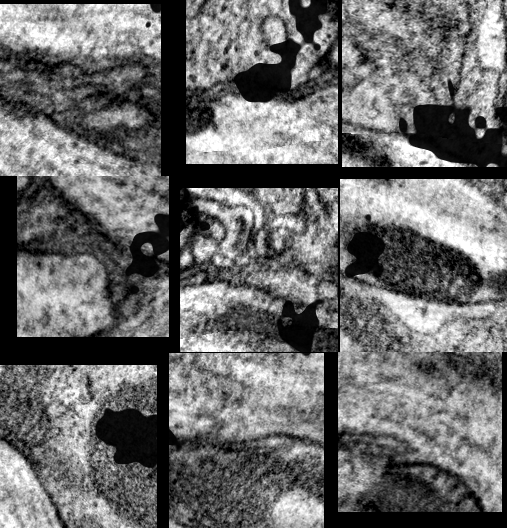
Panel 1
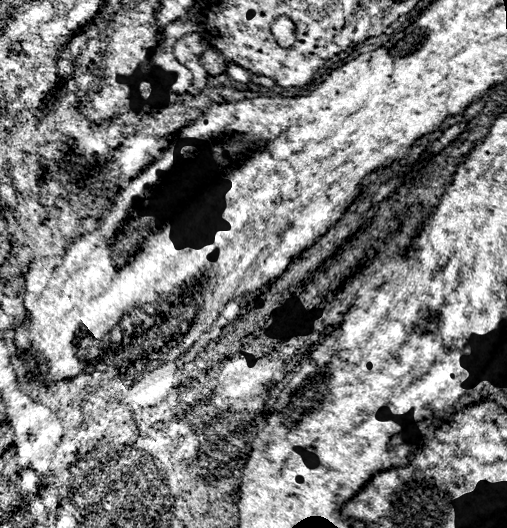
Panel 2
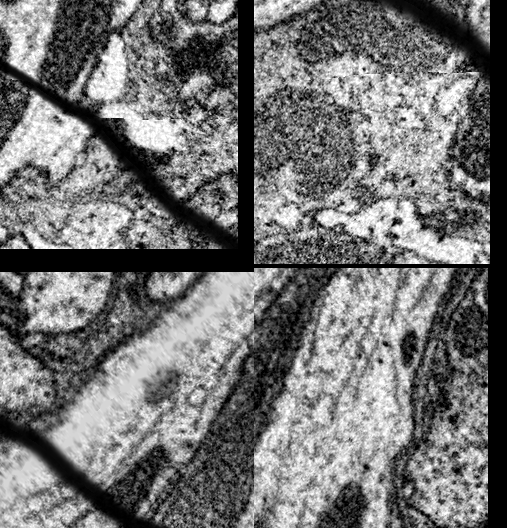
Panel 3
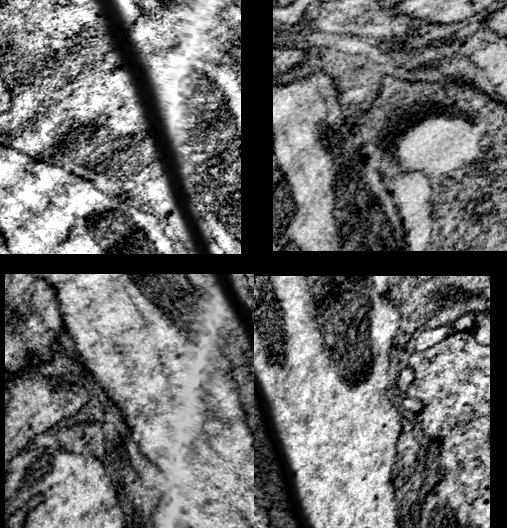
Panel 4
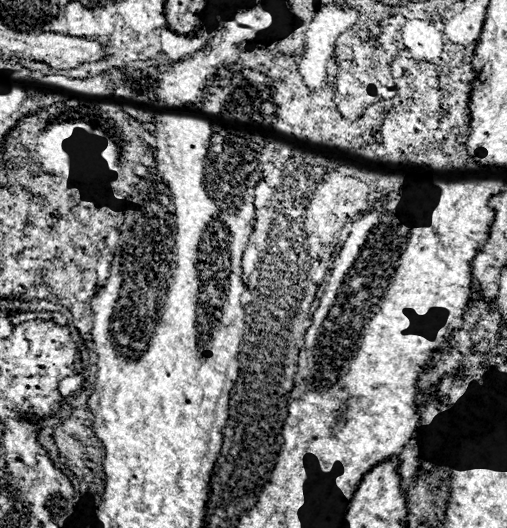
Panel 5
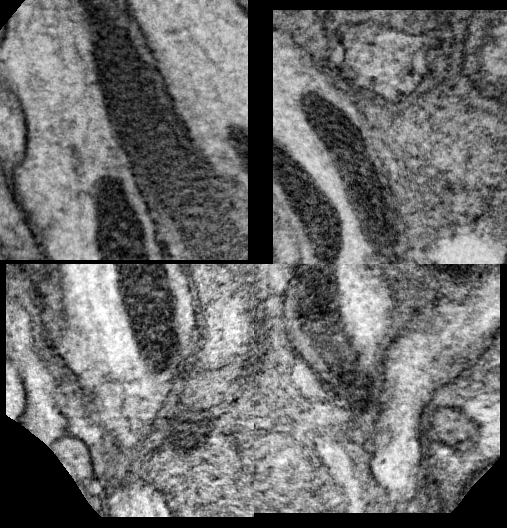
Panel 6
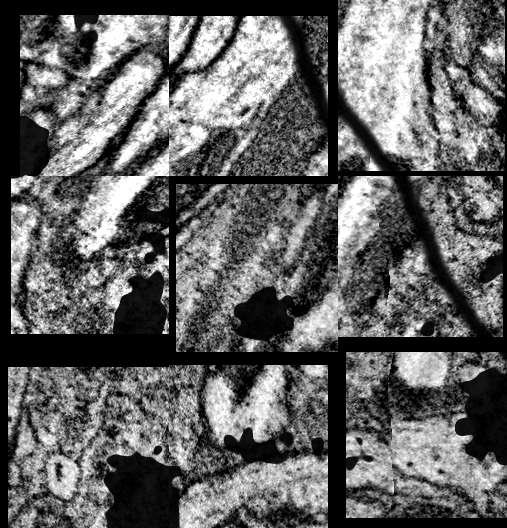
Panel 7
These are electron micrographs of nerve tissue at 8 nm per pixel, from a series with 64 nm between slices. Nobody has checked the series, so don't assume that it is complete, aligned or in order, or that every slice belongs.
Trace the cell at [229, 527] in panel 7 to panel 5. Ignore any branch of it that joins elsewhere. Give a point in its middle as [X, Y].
[183, 10]

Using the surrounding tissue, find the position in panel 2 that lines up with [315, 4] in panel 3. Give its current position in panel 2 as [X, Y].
[249, 468]

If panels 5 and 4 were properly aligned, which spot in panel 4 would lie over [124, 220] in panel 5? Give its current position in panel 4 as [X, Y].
[396, 224]

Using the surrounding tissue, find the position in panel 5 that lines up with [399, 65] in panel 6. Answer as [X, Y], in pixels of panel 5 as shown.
[29, 344]

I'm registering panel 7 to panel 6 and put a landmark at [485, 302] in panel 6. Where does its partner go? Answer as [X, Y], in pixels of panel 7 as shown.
[379, 465]

